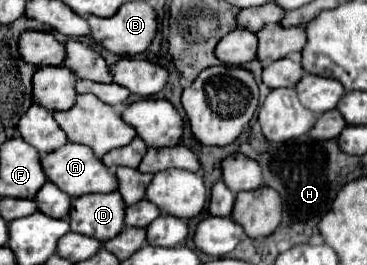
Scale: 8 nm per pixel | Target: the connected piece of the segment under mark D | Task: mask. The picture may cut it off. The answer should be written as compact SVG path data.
M118 191L76 197L68 215L70 229L98 241L110 241L124 229L124 207Z

